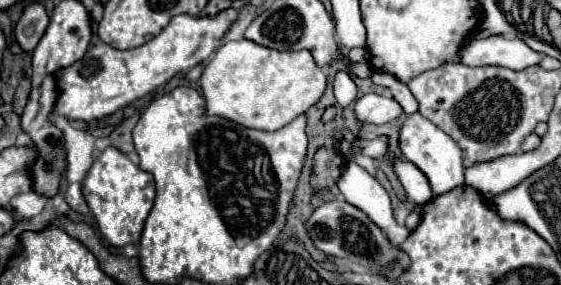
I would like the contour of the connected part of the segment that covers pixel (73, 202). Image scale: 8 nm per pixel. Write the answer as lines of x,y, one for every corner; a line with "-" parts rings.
71,182
71,184
69,184
69,188
67,188
67,192
65,192
65,200
67,200
67,204
69,204
75,212
79,212
79,214
89,214
89,206
87,206
87,202
85,202
85,198
83,198
83,192
81,192
81,182

